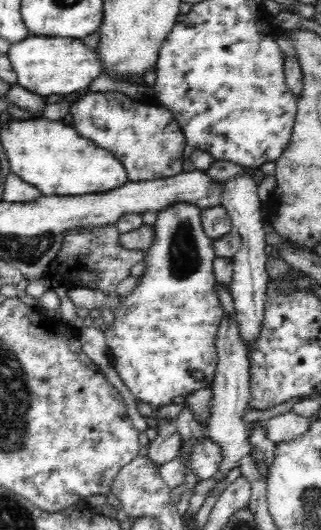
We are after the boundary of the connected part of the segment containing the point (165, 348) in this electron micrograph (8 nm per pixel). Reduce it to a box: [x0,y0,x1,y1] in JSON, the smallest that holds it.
[101,201,224,407]

